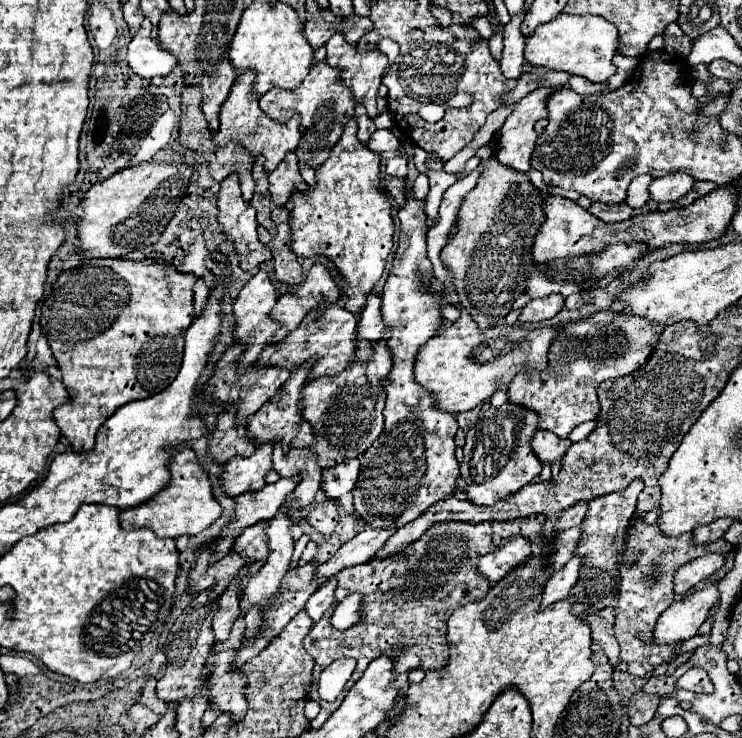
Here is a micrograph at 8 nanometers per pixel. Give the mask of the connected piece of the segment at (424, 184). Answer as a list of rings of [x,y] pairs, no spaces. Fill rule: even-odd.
[[[421,173],[417,179],[415,179],[415,183],[412,187],[412,193],[415,193],[415,197],[417,199],[425,199],[429,192],[429,182],[428,177]]]

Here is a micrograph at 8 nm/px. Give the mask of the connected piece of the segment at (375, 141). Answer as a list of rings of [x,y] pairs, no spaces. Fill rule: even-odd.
[[[377,129],[377,131],[371,135],[367,147],[369,147],[371,151],[375,151],[375,153],[401,151],[401,141],[399,141],[399,137],[397,137],[391,129]]]

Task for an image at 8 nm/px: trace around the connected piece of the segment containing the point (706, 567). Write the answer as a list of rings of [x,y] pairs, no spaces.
[[[707,553],[703,557],[687,561],[675,573],[675,595],[689,593],[697,583],[709,579],[723,565],[725,565],[725,557],[721,553]]]

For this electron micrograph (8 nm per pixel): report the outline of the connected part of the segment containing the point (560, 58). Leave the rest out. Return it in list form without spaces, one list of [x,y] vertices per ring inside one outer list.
[[[559,13],[553,21],[539,25],[525,43],[525,61],[531,65],[545,65],[555,71],[569,71],[581,75],[591,83],[603,83],[613,73],[611,63],[619,45],[619,35],[613,23],[601,15],[569,15]]]

